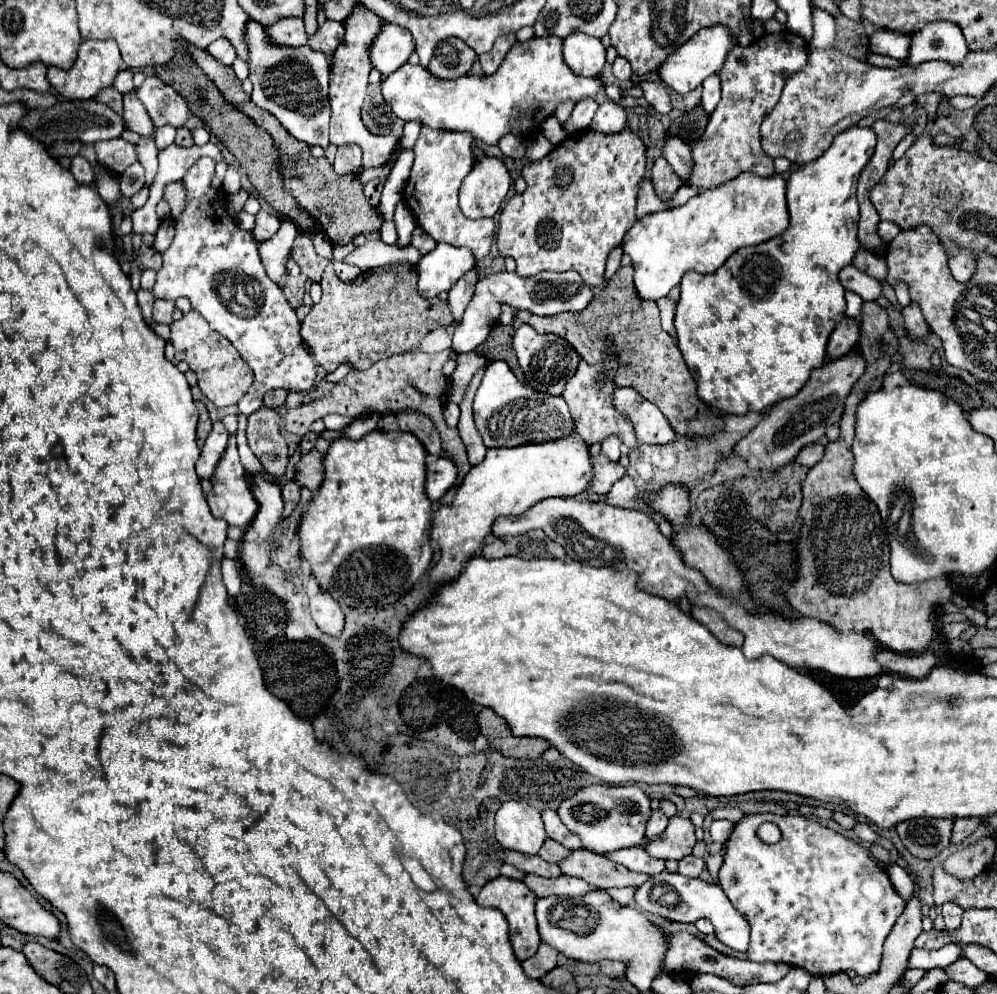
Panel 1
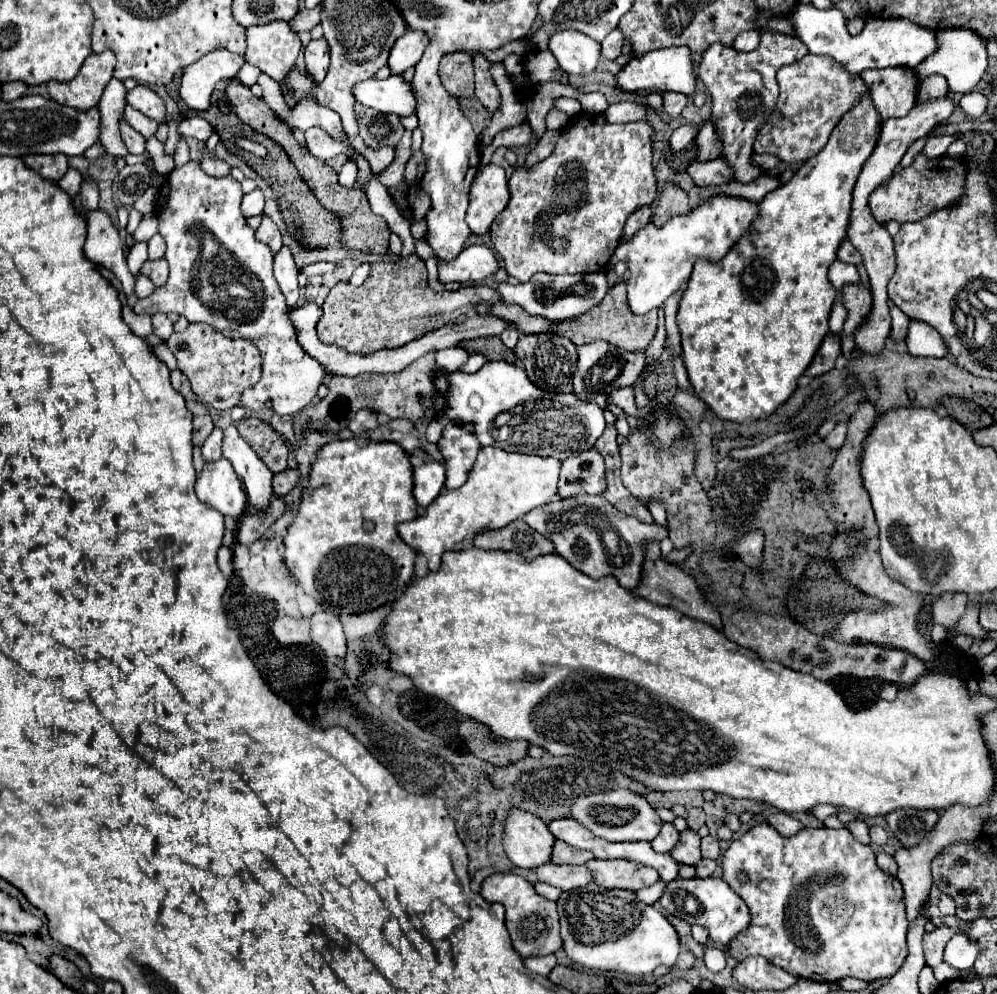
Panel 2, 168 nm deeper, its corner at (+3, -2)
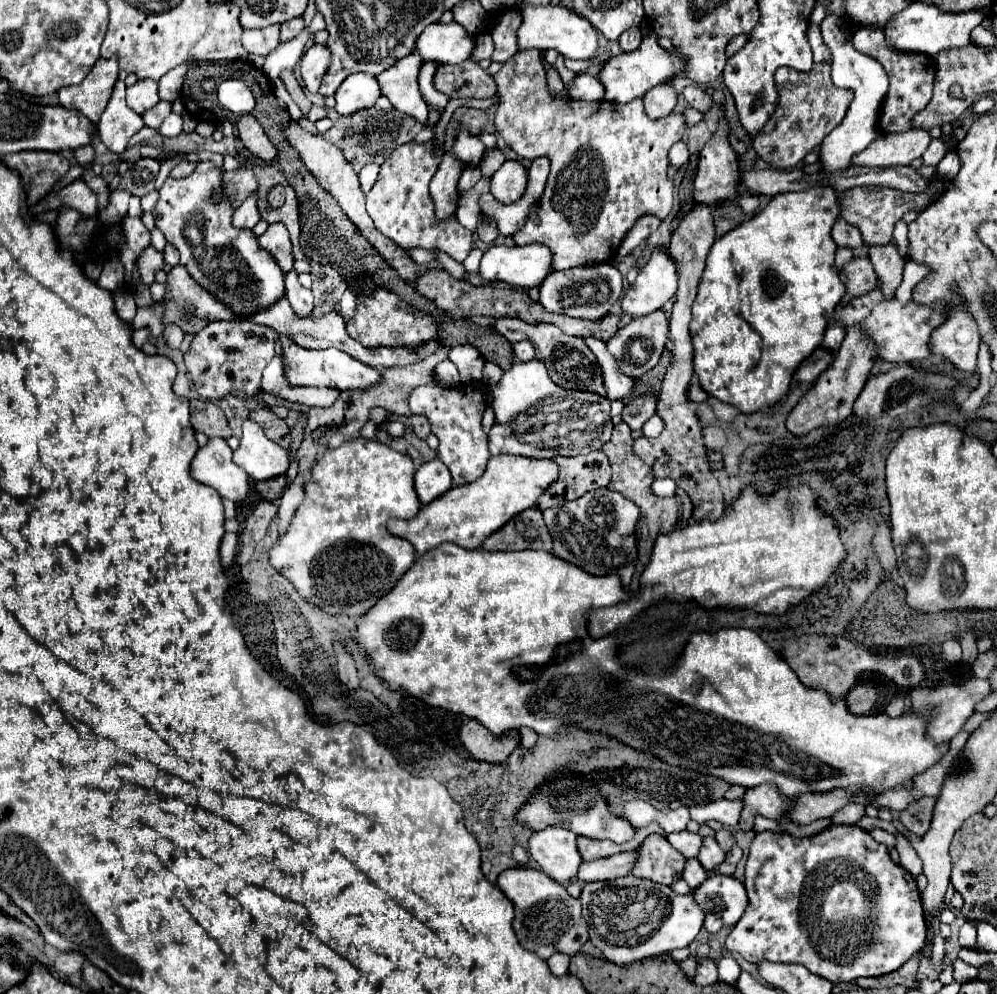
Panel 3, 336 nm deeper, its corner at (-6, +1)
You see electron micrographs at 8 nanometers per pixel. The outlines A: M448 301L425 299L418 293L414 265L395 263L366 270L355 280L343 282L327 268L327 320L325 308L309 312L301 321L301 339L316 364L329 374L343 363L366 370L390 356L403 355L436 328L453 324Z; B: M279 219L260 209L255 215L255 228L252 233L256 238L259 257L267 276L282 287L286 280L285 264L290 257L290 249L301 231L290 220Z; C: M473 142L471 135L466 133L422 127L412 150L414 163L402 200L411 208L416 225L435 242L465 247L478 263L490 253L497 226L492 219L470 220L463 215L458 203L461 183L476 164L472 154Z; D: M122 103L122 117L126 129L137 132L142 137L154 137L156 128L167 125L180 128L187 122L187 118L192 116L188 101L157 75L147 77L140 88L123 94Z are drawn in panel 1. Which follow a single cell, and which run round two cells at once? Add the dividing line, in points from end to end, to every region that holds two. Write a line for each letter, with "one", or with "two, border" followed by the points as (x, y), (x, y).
A: one
B: two, border (281, 220), (278, 228), (272, 235), (264, 240), (256, 241)
C: one
D: two, border (136, 89), (138, 99), (156, 127)

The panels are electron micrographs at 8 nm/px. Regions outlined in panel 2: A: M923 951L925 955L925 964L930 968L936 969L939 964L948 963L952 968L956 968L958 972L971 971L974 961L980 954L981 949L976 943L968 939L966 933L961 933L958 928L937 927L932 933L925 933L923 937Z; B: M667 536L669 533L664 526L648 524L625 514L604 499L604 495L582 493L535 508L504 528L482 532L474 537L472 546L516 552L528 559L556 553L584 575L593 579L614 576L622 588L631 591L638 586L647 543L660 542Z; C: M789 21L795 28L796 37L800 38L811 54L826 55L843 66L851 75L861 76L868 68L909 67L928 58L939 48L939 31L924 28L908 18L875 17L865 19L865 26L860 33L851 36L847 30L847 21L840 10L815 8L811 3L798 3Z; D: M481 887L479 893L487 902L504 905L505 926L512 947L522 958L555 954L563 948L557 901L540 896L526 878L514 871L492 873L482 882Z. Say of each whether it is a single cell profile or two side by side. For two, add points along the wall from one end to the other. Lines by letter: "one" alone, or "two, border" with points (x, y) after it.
A: two, border (960, 933), (956, 932), (945, 944), (942, 953), (943, 960)
B: two, border (523, 518), (526, 523), (551, 542), (554, 552)
C: one
D: one

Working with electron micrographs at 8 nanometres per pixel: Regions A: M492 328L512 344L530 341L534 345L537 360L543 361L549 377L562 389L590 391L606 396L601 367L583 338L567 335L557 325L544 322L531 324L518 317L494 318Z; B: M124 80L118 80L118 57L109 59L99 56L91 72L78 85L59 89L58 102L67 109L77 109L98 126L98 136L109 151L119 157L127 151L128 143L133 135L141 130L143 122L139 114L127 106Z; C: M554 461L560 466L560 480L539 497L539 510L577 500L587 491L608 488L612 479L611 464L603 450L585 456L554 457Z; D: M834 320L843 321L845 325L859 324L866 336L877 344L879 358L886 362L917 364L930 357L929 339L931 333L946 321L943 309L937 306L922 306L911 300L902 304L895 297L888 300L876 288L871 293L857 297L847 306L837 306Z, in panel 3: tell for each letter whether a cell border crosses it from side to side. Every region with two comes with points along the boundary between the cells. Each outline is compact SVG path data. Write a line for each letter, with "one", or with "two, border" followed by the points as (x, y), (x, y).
A: one
B: two, border (117, 79), (107, 102), (97, 124)
C: one
D: one

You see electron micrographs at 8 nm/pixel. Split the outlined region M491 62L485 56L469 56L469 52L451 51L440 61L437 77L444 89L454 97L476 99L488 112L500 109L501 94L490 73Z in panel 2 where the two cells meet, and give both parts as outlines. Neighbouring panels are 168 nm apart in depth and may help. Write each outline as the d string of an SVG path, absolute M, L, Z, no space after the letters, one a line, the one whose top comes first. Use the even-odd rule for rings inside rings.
M451 51L440 61L437 77L444 89L454 97L472 99L475 94L475 72L473 57L469 52Z
M485 56L473 57L476 99L494 115L494 112L500 109L501 94L490 73L490 66L491 62Z

